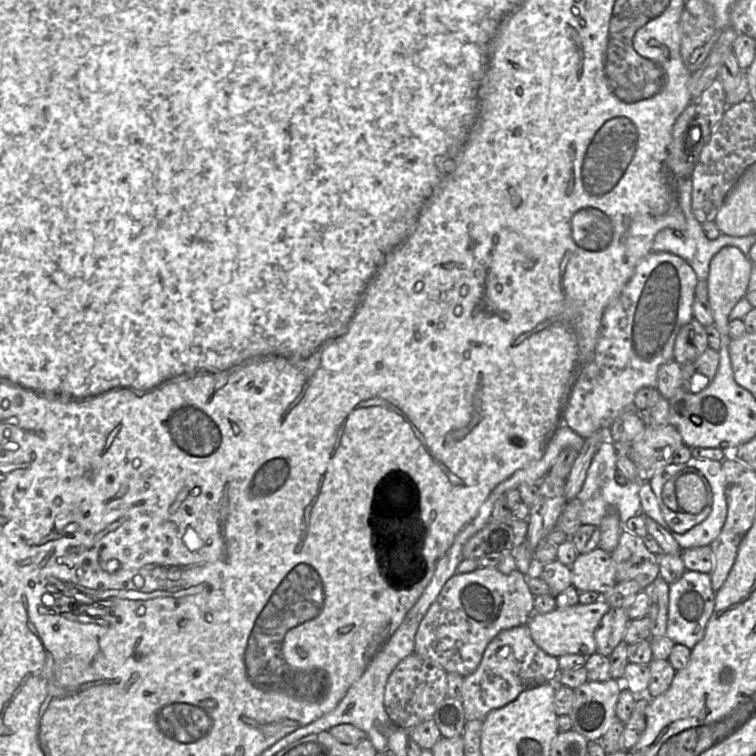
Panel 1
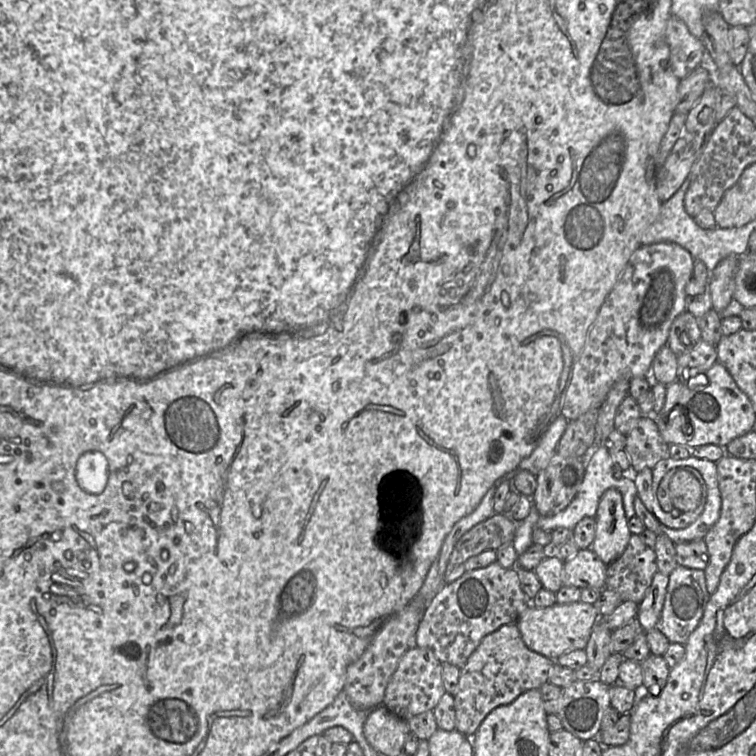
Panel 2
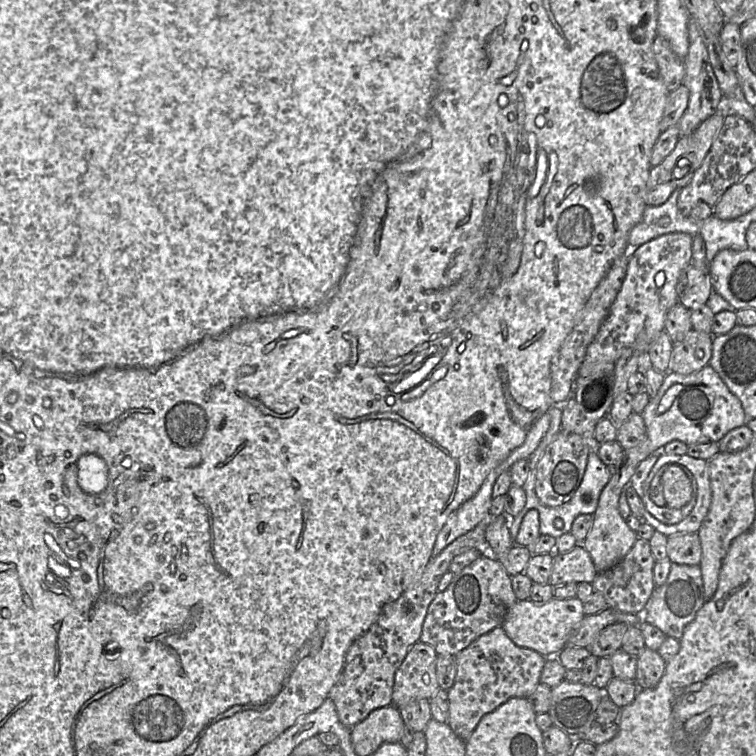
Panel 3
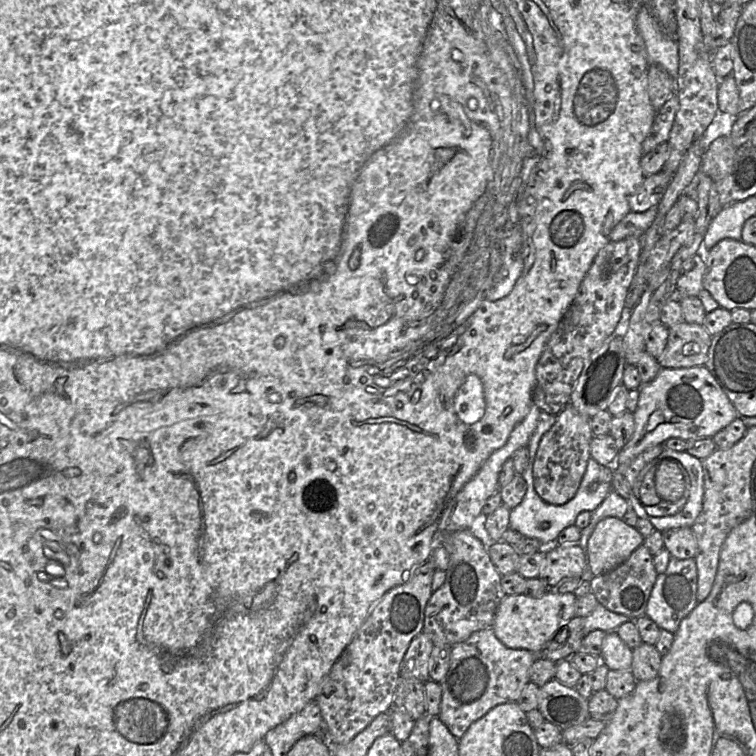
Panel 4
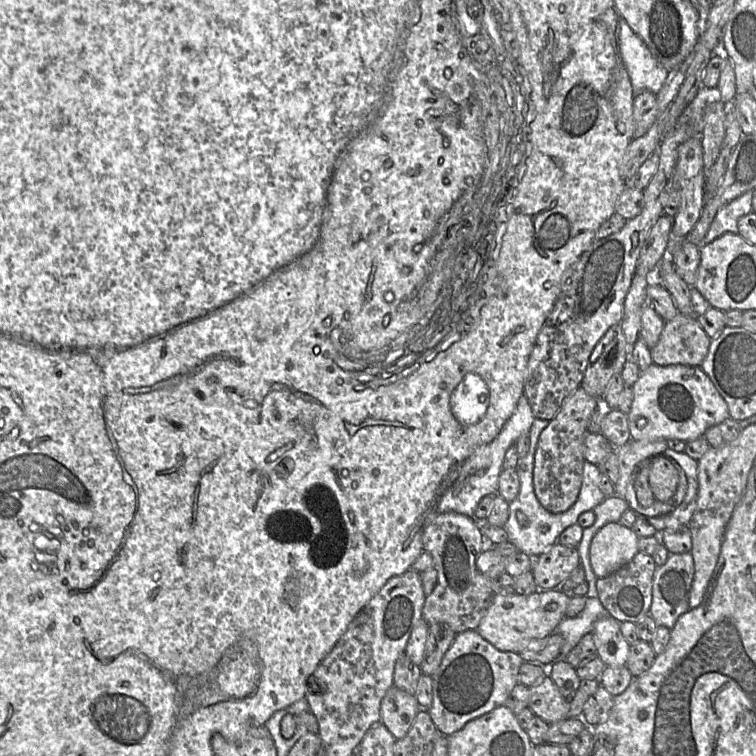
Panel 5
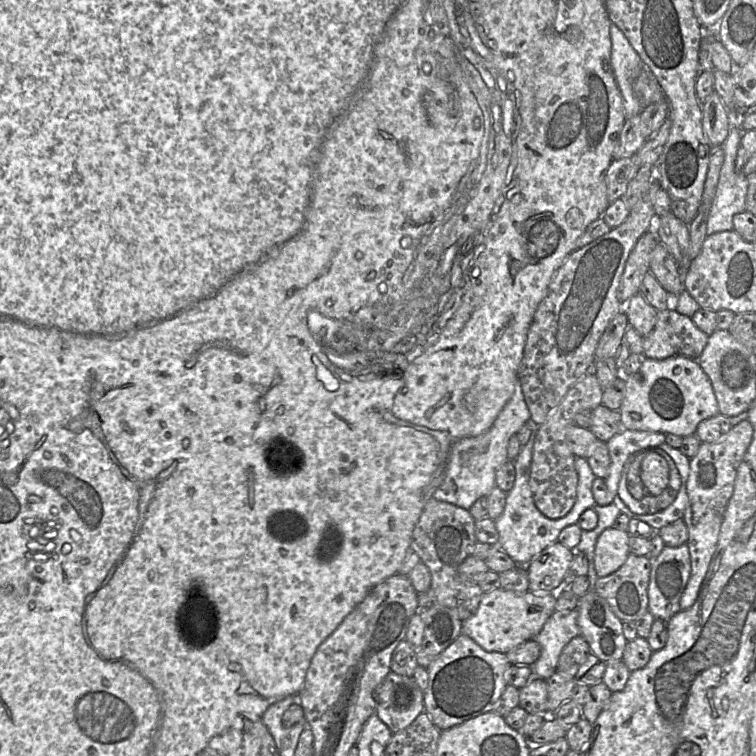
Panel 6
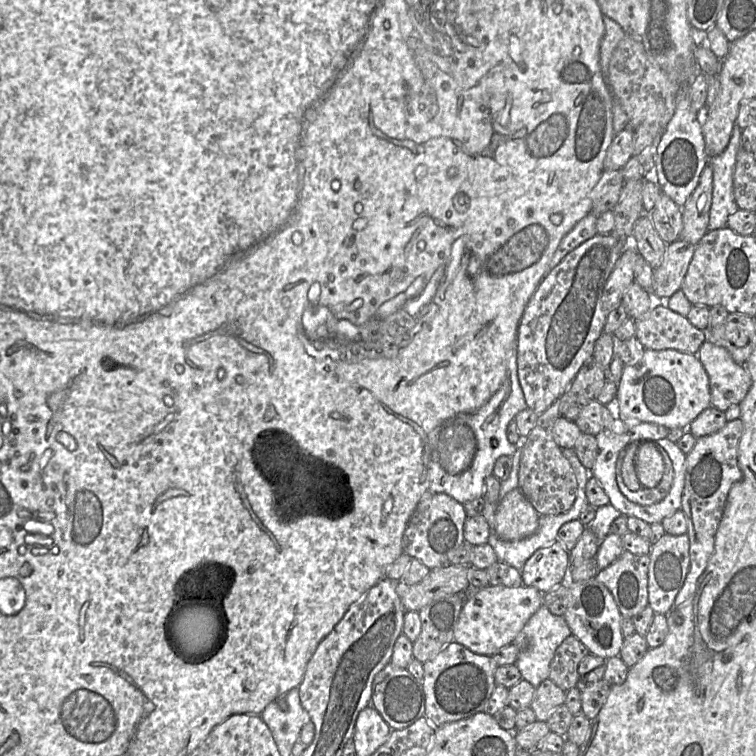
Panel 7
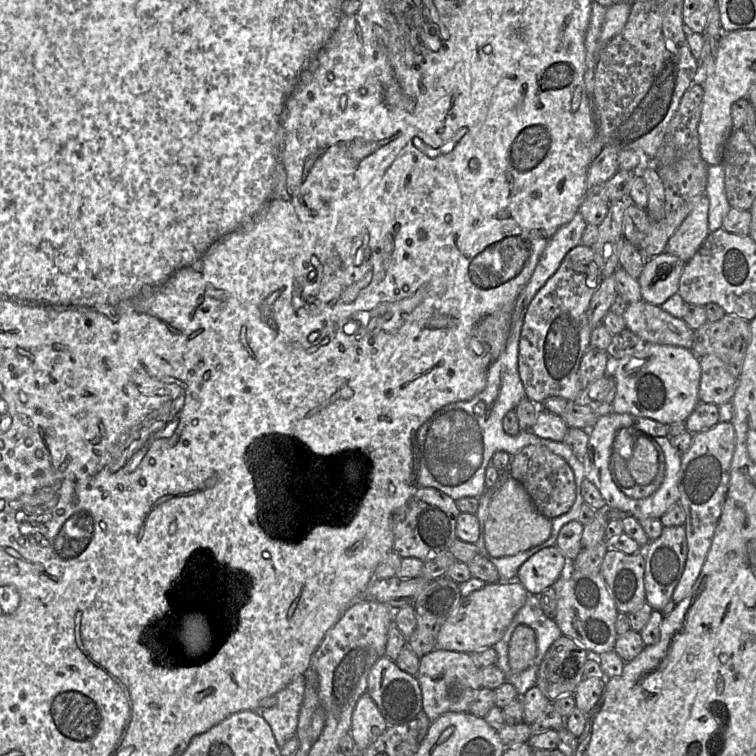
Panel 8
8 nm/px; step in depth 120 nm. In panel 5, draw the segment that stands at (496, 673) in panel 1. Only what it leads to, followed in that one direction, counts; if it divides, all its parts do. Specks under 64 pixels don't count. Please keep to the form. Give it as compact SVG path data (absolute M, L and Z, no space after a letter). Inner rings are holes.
M466 630L456 634L440 666L431 675L433 701L428 713L438 731L443 735L451 735L461 730L467 722L502 706L519 683L518 674L523 662L519 653L498 650L476 630Z

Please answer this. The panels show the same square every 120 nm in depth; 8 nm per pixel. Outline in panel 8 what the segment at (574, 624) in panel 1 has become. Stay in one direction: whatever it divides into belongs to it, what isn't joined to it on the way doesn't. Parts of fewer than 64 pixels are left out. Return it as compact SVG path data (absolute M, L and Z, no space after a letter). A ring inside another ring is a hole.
M515 576L509 583L489 583L467 597L462 597L459 605L442 625L437 636L436 649L472 653L493 647L524 606L527 596L527 590Z

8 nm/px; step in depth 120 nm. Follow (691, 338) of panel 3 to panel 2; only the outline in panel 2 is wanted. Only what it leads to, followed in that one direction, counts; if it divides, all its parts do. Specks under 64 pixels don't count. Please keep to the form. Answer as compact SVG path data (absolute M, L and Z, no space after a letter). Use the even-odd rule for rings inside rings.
M700 340L689 352L677 356L677 381L694 389L705 386L707 371L718 361L716 346Z

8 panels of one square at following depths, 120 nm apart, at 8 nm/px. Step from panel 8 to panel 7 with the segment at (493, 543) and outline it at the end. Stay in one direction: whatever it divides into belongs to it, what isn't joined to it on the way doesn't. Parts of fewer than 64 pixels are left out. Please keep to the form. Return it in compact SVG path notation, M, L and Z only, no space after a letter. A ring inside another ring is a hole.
M520 488L508 492L495 514L495 531L504 541L517 541L531 536L539 525L540 514Z

